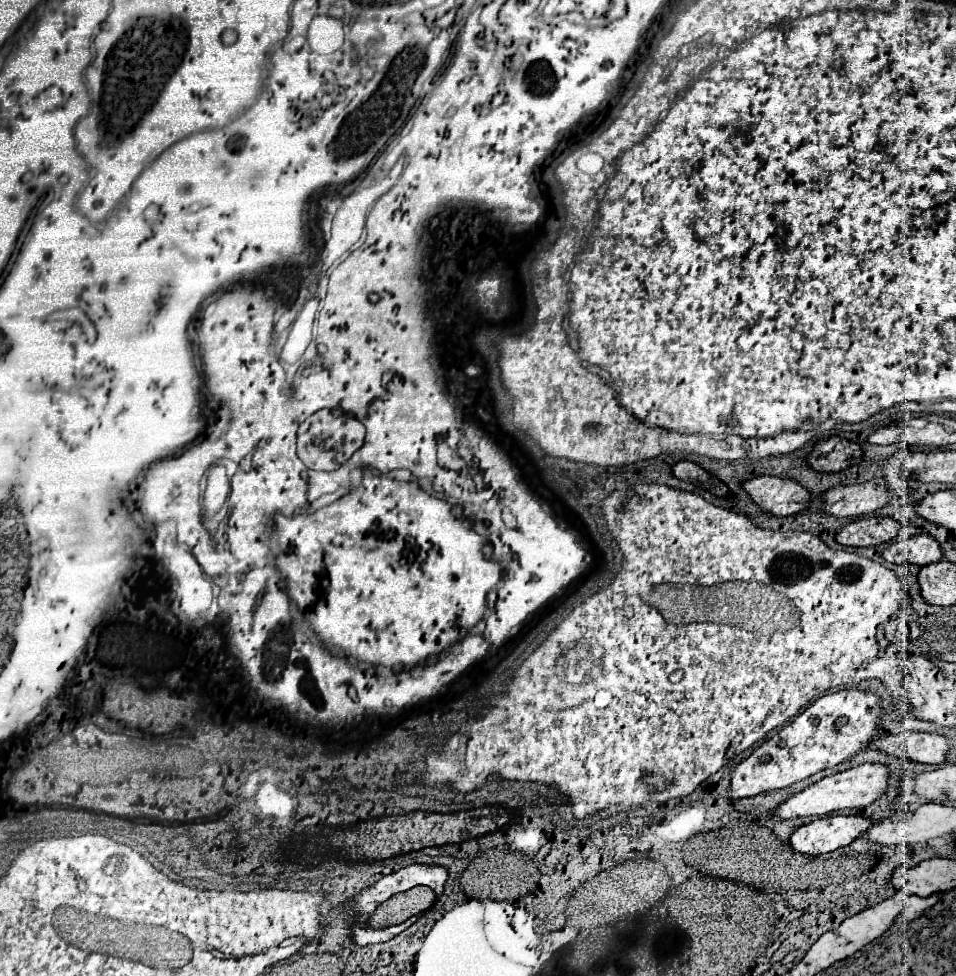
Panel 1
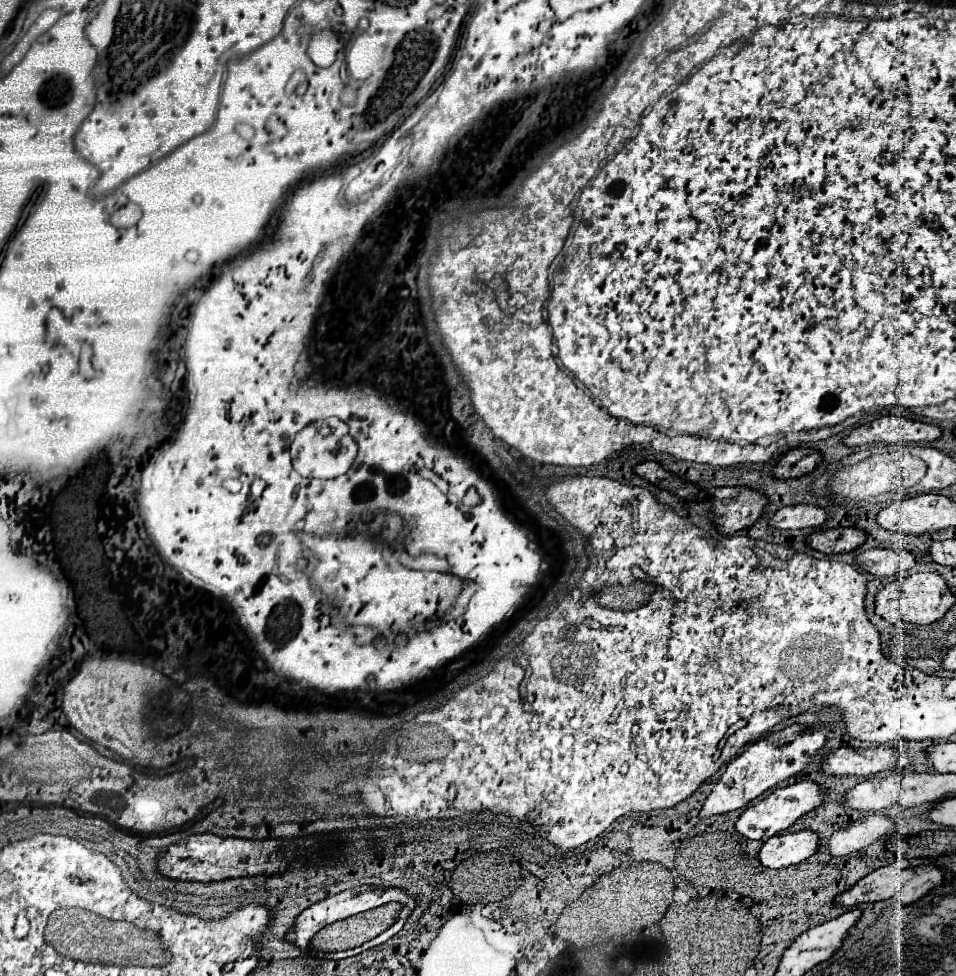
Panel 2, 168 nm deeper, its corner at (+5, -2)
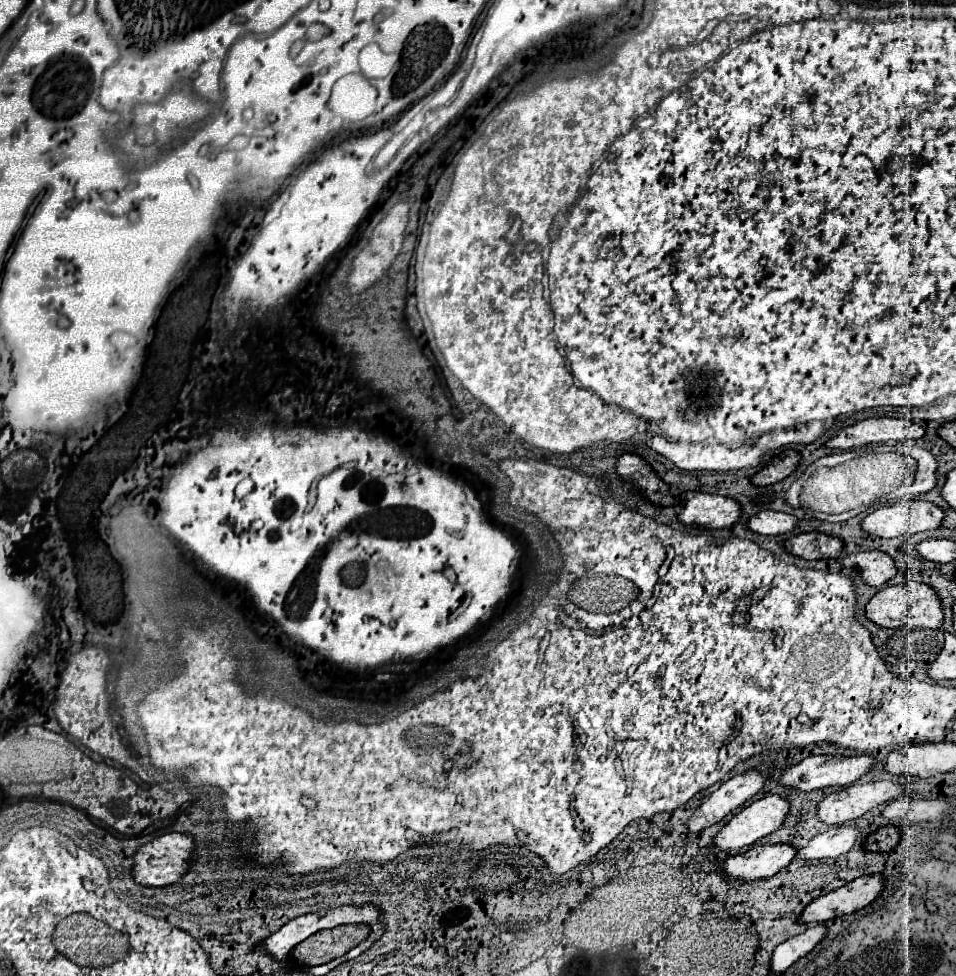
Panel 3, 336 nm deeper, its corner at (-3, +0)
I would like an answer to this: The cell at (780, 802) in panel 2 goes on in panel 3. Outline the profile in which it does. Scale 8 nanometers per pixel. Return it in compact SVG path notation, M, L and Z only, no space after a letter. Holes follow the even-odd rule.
M767 795L741 809L715 837L713 845L721 851L739 851L761 837L777 831L789 813L789 803L779 795Z

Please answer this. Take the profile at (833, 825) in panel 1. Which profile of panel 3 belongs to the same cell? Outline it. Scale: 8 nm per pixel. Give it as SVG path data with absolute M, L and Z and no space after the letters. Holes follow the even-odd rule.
M757 845L745 853L727 857L721 863L725 881L769 879L789 865L795 857L791 845Z

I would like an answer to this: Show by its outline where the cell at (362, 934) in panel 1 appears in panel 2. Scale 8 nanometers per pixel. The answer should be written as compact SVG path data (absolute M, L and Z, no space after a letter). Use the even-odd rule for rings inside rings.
M361 885L361 887L357 887L357 889L349 889L349 891L343 891L343 893L331 895L331 897L327 897L327 899L323 899L323 901L315 903L315 905L311 905L309 909L305 909L305 911L297 917L297 921L295 921L295 931L293 931L293 933L289 933L289 935L287 935L287 939L289 939L289 941L293 941L295 945L299 945L301 949L309 949L311 939L313 939L313 937L315 937L315 935L323 929L323 927L327 927L327 925L331 925L331 923L335 923L335 921L339 921L339 919L347 919L347 917L351 917L351 915L357 915L357 913L361 913L361 911L369 911L369 909L381 907L381 905L391 903L391 901L403 903L403 905L405 905L405 909L401 911L401 915L399 915L399 919L397 919L397 923L395 923L393 927L389 927L389 929L387 929L387 931L383 931L379 937L375 937L375 939L371 939L371 941L367 941L367 943L363 943L363 945L361 945L361 949L365 949L365 951L367 951L367 949L371 949L371 947L377 947L377 945L381 945L381 943L389 941L391 937L395 937L395 935L403 929L403 925L405 925L405 921L407 921L407 917L409 917L409 909L413 909L413 907L415 907L417 897L409 895L405 889L399 889L399 887L375 887L375 885Z

